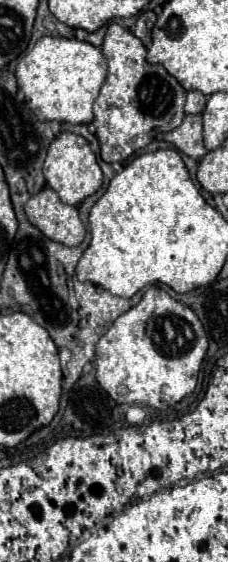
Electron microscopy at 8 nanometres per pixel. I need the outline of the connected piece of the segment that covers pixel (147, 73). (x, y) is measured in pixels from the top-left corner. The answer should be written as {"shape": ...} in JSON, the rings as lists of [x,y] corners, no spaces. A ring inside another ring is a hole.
{"shape":[[[112,23],[106,31],[106,37],[102,43],[102,53],[108,61],[108,77],[106,83],[102,85],[98,99],[94,103],[94,127],[96,127],[96,137],[100,143],[100,158],[106,163],[114,161],[126,161],[132,157],[138,149],[146,147],[156,135],[156,131],[170,131],[178,127],[184,119],[184,101],[186,101],[186,91],[184,87],[168,75],[168,71],[162,65],[150,65],[146,61],[146,49],[142,41],[132,35],[128,29],[120,27],[118,23]]]}

